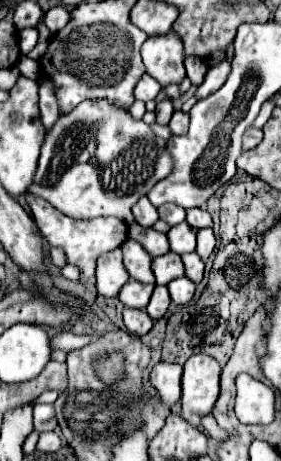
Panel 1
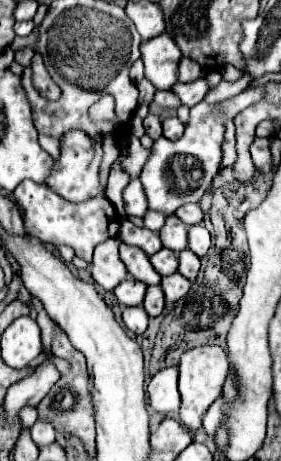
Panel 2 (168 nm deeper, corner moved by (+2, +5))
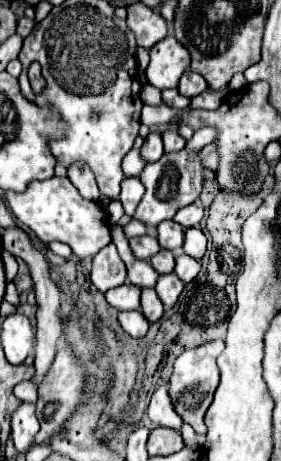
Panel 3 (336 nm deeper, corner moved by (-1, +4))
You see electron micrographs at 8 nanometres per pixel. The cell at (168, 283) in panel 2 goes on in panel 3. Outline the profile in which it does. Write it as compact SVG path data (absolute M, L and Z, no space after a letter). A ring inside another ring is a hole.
M175 273L159 275L159 281L155 285L155 291L157 291L161 303L165 305L165 309L171 309L177 303L177 297L183 291L183 281Z

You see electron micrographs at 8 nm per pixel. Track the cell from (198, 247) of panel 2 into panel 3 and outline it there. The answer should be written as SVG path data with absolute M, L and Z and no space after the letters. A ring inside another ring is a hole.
M191 227L185 231L183 253L187 253L193 259L201 259L205 255L205 245L207 245L207 239L199 227Z

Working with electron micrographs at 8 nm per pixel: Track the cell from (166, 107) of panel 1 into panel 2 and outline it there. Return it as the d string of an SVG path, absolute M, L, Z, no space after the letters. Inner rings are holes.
M148 114L144 118L144 128L146 128L146 134L152 138L152 140L158 140L162 136L162 122L156 114Z

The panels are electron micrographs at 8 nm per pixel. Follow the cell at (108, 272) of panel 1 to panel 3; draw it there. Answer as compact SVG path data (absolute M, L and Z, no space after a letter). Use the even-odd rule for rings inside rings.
M113 243L103 247L93 257L91 281L101 293L125 283L125 263L121 261L121 257L119 257L119 253L117 253Z

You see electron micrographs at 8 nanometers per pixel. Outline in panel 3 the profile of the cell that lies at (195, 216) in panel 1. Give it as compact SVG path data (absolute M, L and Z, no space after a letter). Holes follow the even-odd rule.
M193 203L185 209L181 209L177 213L177 217L173 217L173 221L177 221L183 229L189 229L189 227L199 227L199 221L203 219L203 207L199 203Z

